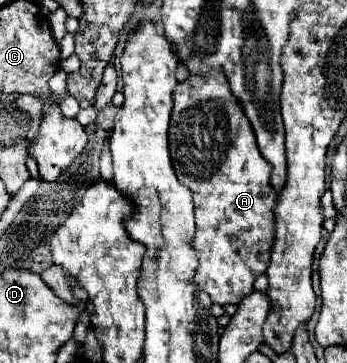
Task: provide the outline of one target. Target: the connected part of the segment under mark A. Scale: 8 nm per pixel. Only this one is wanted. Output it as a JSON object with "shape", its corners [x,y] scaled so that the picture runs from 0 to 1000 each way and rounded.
{"shape":[[[622,196],[611,212],[548,207],[513,229],[501,251],[501,300],[490,328],[490,427],[519,504],[542,510],[559,543],[565,642],[553,686],[571,708],[571,741],[559,758],[565,791],[576,791],[611,835],[692,835],[703,813],[726,807],[732,769],[772,741],[772,702],[784,697],[784,570],[795,570],[795,537],[778,510],[784,455],[749,427],[738,377],[692,278],[669,262],[646,196]]]}

